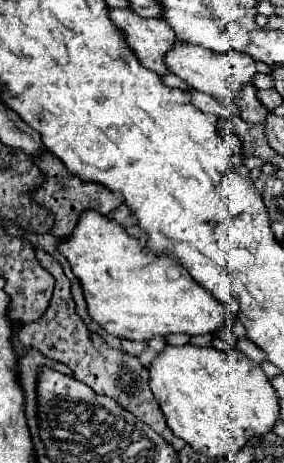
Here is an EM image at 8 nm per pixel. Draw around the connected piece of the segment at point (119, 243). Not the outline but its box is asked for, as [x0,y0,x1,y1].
[57,209,237,341]

